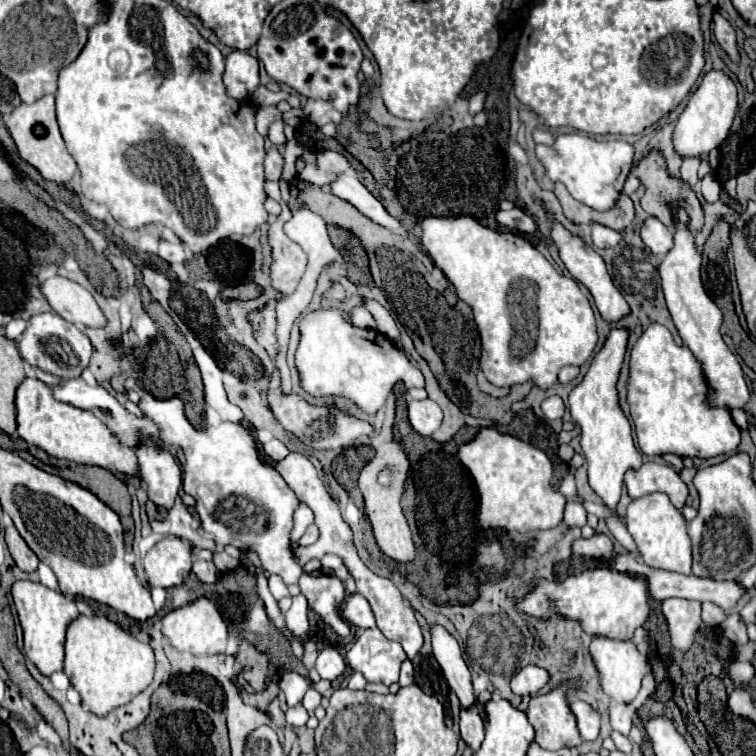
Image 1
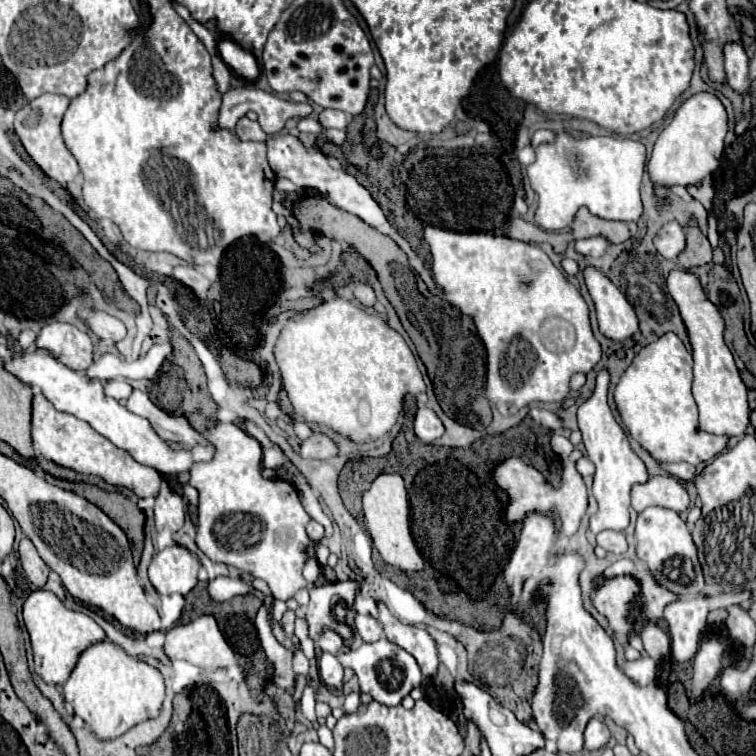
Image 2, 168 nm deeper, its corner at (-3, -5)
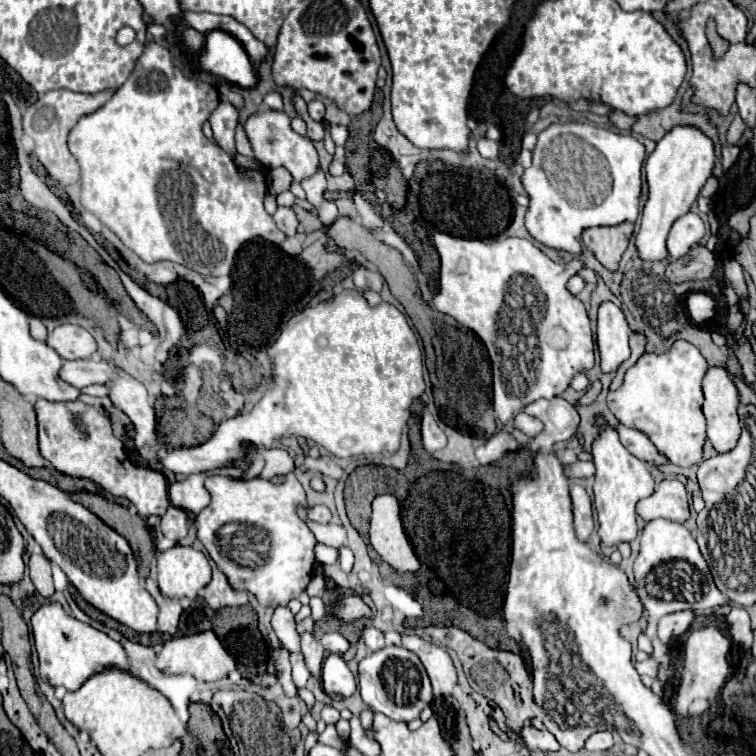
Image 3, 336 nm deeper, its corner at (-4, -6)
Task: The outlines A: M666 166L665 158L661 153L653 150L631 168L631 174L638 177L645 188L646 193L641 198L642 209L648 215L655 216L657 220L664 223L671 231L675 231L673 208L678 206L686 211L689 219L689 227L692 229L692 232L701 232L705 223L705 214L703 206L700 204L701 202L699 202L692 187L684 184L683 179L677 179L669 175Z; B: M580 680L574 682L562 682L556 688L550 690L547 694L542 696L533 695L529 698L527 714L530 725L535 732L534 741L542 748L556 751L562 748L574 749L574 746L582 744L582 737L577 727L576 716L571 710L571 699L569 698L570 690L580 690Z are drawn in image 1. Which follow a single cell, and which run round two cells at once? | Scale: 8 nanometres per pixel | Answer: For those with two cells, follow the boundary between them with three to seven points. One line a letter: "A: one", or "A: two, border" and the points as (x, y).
A: one
B: one

